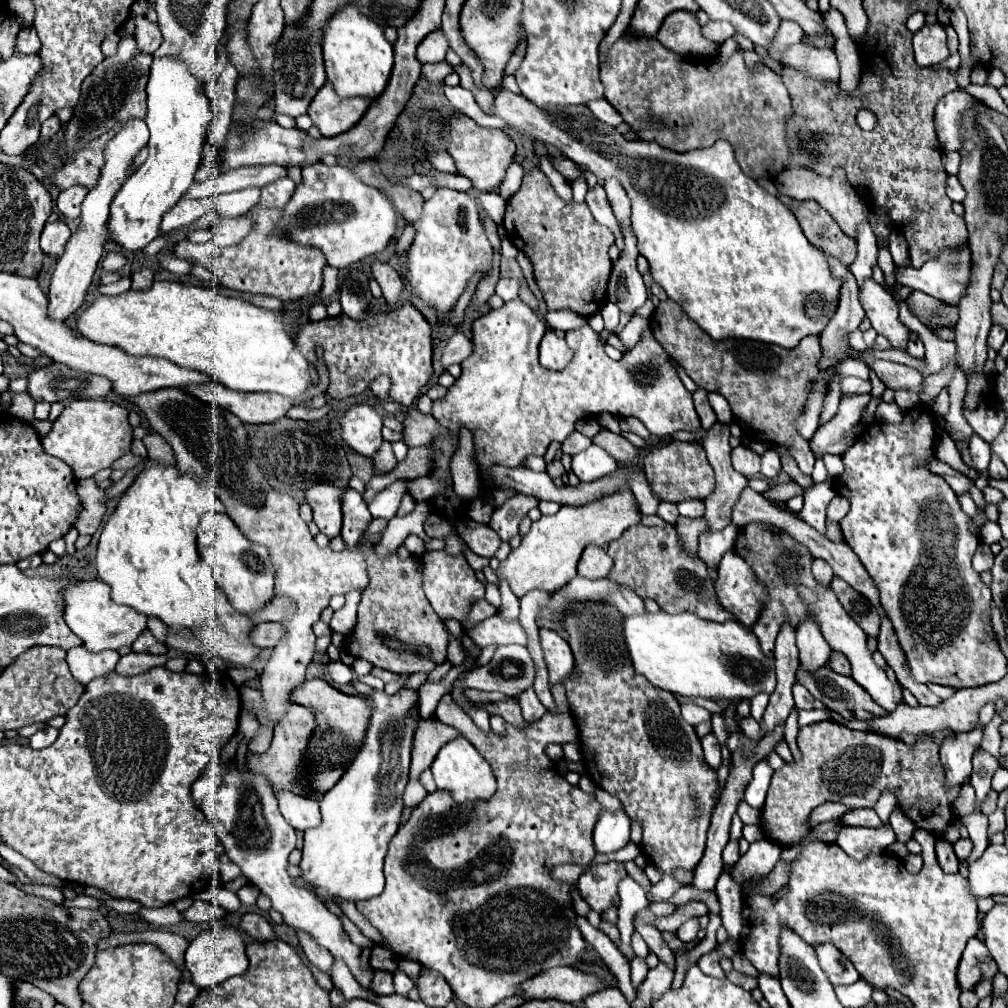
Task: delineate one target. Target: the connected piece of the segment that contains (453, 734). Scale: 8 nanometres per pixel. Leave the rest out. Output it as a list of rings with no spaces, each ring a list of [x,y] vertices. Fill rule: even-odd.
[[[436,716],[432,718],[420,718],[418,728],[414,732],[414,740],[412,740],[412,764],[410,764],[410,778],[416,780],[420,776],[422,770],[430,768],[432,760],[436,758],[438,750],[458,738],[460,732],[452,726],[442,724],[440,720],[436,720]]]

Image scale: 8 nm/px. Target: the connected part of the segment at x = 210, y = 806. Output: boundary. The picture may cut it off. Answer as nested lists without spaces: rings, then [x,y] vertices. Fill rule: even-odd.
[[[232,766],[224,782],[220,784],[210,798],[206,796],[202,802],[202,810],[206,818],[214,824],[214,832],[220,838],[220,842],[226,848],[226,854],[232,862],[236,862],[242,870],[242,874],[256,886],[260,892],[270,896],[272,908],[282,914],[284,924],[288,924],[294,932],[306,932],[312,936],[312,940],[320,946],[324,946],[334,958],[342,958],[346,966],[350,968],[352,976],[356,982],[370,990],[372,978],[374,978],[374,968],[362,968],[360,966],[360,954],[362,948],[352,944],[348,934],[342,928],[342,922],[336,914],[332,914],[324,902],[314,896],[310,890],[300,890],[292,884],[292,878],[286,872],[288,866],[288,854],[296,846],[296,830],[288,826],[278,812],[278,802],[276,796],[266,782],[264,776],[252,774],[250,770],[240,772],[236,766]],[[236,784],[240,784],[240,794],[236,794]]]

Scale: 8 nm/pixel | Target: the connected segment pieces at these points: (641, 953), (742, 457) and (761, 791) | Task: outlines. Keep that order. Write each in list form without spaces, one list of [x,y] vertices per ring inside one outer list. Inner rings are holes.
[[[638,932],[632,935],[632,948],[636,956],[646,958],[649,954],[649,948],[642,936]]]
[[[740,444],[738,448],[732,450],[732,466],[736,472],[744,474],[746,478],[752,478],[760,472],[760,454]]]
[[[762,760],[756,764],[754,768],[754,776],[746,788],[746,796],[750,792],[750,796],[746,798],[746,802],[750,802],[752,806],[756,808],[762,808],[766,799],[766,790],[768,790],[768,784],[770,784],[770,778],[772,778],[774,770],[768,768]]]

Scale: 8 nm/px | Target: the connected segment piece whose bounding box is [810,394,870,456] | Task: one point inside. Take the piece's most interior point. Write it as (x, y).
(833, 437)

